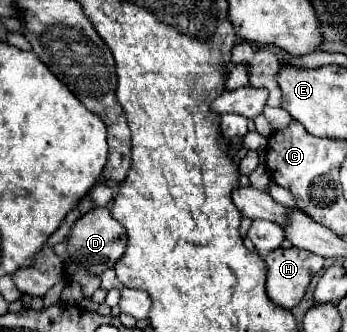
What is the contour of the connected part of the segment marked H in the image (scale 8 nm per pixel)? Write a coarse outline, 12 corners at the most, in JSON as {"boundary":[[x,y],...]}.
{"boundary":[[295,247],[267,253],[269,299],[291,309],[325,259]]}

